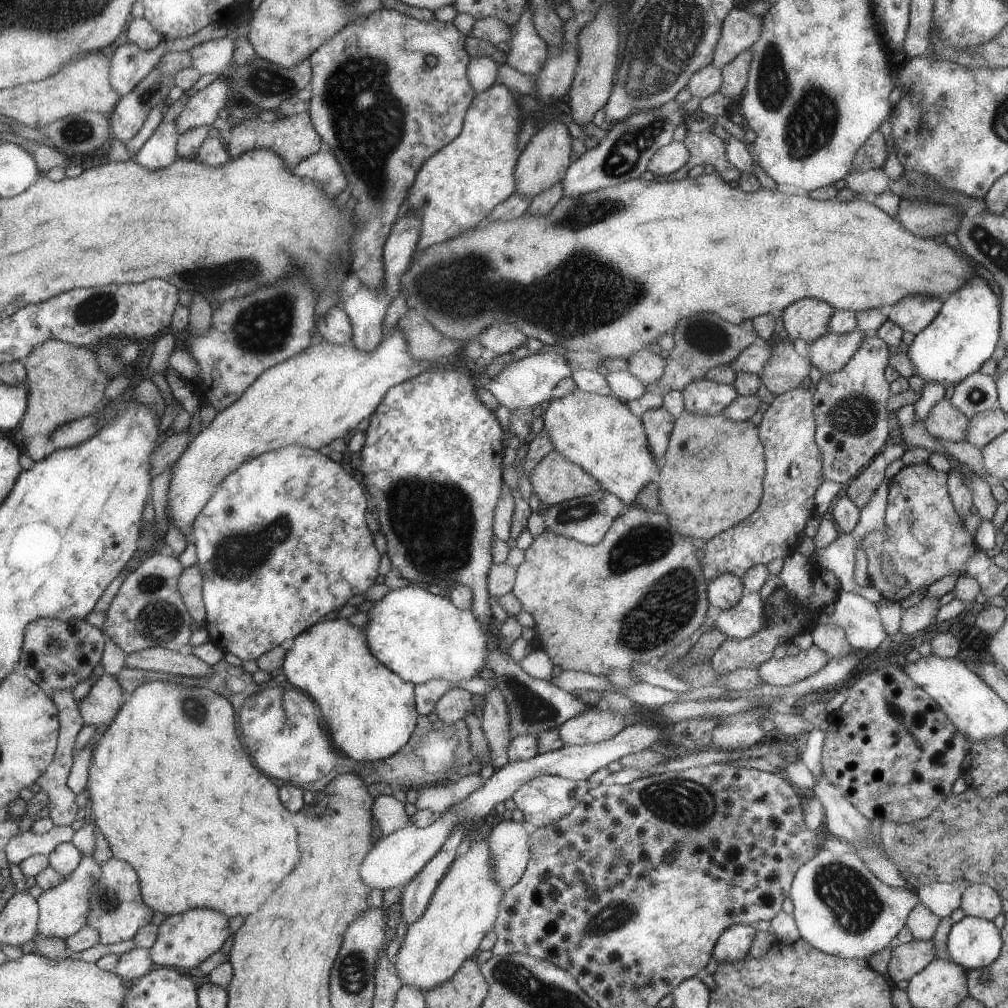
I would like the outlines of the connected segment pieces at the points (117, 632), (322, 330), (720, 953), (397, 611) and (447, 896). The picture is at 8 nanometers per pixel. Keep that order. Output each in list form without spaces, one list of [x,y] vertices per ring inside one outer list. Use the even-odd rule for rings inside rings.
[[[156,553],[150,555],[147,559],[143,559],[141,564],[133,572],[128,573],[121,582],[121,589],[117,597],[106,611],[106,621],[102,631],[121,648],[123,656],[150,647],[160,647],[172,652],[179,652],[179,648],[189,642],[191,616],[178,592],[178,577],[182,570],[177,557],[173,558],[169,554]]]
[[[340,306],[330,307],[321,318],[317,318],[316,332],[325,341],[336,345],[352,339],[349,318]]]
[[[733,924],[721,934],[712,950],[716,962],[739,962],[747,956],[755,928],[747,924]]]
[[[411,584],[403,588],[389,589],[381,600],[374,603],[367,612],[367,624],[362,628],[365,632],[364,641],[377,661],[404,682],[411,682],[415,687],[429,680],[447,680],[451,684],[459,684],[463,680],[479,678],[479,672],[487,668],[487,634],[480,620],[470,610],[459,610],[449,598],[435,596],[426,589]]]
[[[467,841],[437,882],[419,920],[409,924],[405,932],[394,962],[401,984],[425,993],[452,978],[466,960],[477,954],[481,938],[495,925],[501,900],[501,888],[493,882],[488,843]]]

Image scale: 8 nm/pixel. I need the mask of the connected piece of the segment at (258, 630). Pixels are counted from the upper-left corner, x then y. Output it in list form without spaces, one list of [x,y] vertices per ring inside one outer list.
[[[288,445],[281,449],[259,454],[251,460],[243,462],[241,466],[237,466],[237,470],[227,474],[217,484],[217,490],[213,490],[213,496],[209,498],[204,509],[192,522],[191,536],[195,539],[193,544],[196,549],[196,566],[202,577],[202,600],[206,613],[204,628],[208,632],[210,641],[224,654],[231,653],[242,662],[256,660],[261,654],[268,653],[283,640],[296,638],[297,634],[308,629],[320,618],[344,606],[347,600],[353,597],[353,594],[363,594],[373,586],[373,580],[377,578],[379,552],[375,550],[373,538],[371,538],[369,530],[365,528],[367,500],[365,500],[363,488],[359,490],[359,482],[355,478],[351,478],[341,466],[337,462],[332,462],[328,456],[319,454],[318,451],[301,448],[298,445]]]

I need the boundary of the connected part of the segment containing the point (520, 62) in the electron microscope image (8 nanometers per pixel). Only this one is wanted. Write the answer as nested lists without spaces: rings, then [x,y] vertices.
[[[525,9],[519,20],[509,28],[511,38],[507,42],[506,64],[523,75],[539,74],[547,60],[548,47],[533,28],[531,12]]]

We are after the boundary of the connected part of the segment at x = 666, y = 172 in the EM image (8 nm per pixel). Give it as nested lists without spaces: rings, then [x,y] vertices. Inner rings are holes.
[[[669,142],[652,155],[647,170],[655,177],[668,178],[683,168],[683,164],[689,159],[689,156],[689,152],[681,142]]]

